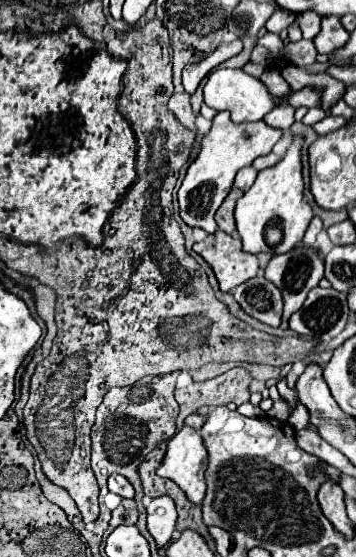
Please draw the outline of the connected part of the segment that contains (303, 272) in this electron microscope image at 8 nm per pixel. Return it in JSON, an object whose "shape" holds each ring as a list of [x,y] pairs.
{"shape":[[[303,243],[295,245],[291,251],[287,251],[283,255],[271,255],[271,259],[265,267],[265,279],[269,279],[273,285],[277,285],[277,289],[281,289],[281,293],[283,293],[285,307],[283,307],[283,319],[279,325],[281,329],[289,327],[291,313],[295,313],[303,305],[307,293],[319,285],[319,281],[323,279],[323,267],[325,267],[325,263],[323,263],[321,253],[315,247],[305,247]]]}

